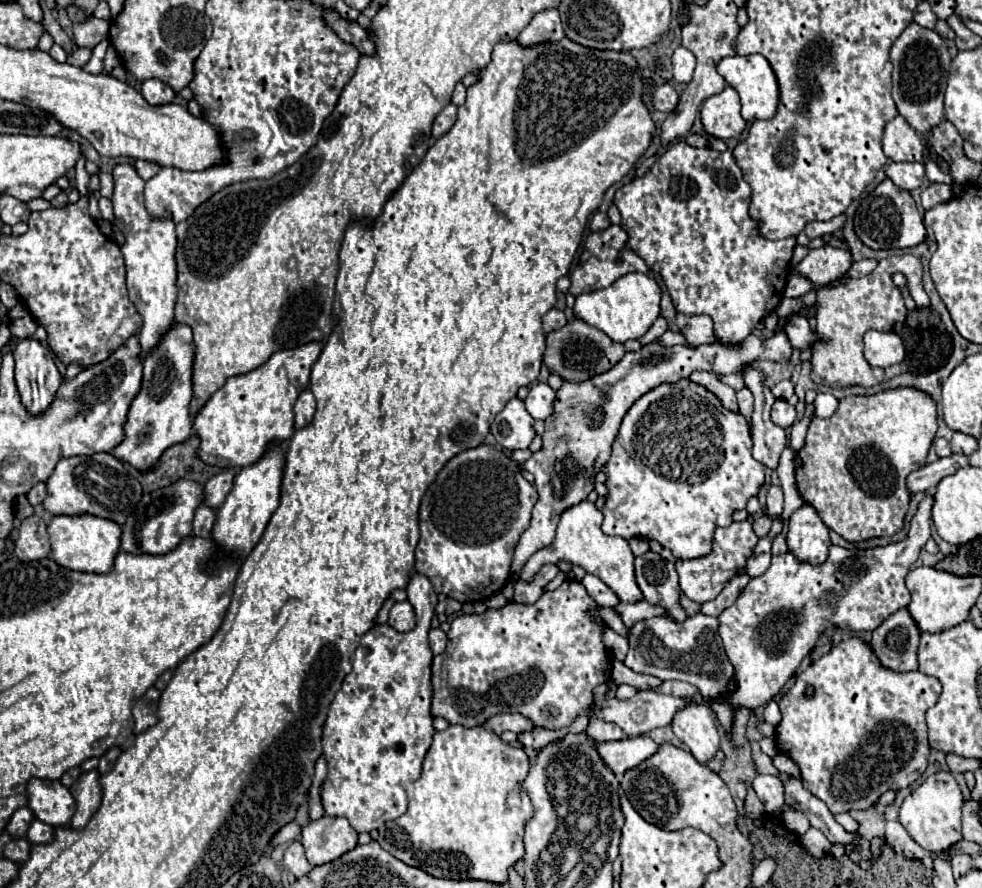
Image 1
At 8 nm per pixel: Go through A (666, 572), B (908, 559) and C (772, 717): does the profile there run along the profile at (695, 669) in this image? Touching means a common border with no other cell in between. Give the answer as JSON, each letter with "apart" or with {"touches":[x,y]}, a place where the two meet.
{"A":{"touches":[675,621]},"B":{"touches":[731,665]},"C":"apart"}

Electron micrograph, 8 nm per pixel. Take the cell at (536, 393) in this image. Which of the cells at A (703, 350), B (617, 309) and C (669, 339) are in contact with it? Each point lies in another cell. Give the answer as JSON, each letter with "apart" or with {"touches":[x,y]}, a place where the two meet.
{"A":{"touches":[553,406]},"B":"apart","C":"apart"}

